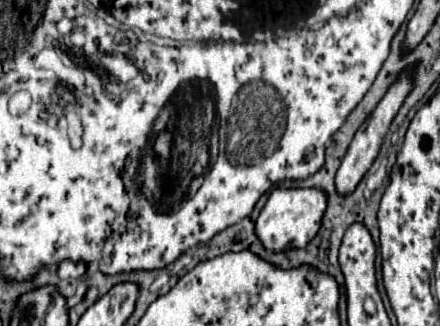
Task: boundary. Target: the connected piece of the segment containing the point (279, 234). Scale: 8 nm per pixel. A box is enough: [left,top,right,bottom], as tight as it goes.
[255,187,327,251]

